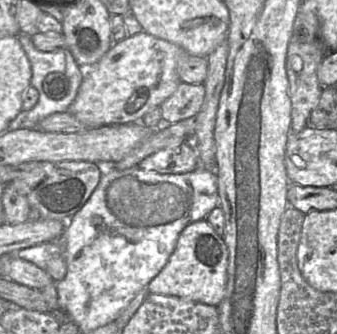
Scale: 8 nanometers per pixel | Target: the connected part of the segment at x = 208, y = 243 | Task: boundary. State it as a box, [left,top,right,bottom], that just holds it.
[148,219,228,307]

